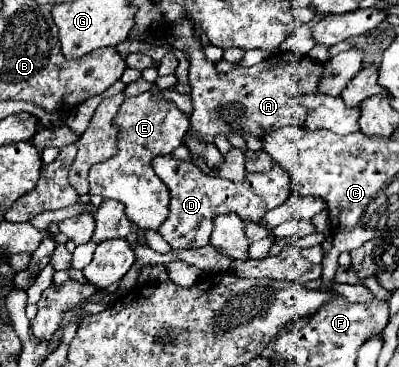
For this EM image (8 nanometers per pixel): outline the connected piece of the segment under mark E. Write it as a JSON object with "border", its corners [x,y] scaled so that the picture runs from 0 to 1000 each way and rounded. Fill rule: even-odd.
{"border":[[[356,253],[306,281],[291,341],[301,351],[301,390],[291,428],[241,444],[226,455],[221,499],[226,531],[261,542],[291,542],[316,559],[316,586],[351,624],[396,624],[424,583],[426,531],[406,488],[381,466],[381,433],[391,422],[419,422],[421,401],[456,392],[466,351],[476,346],[471,313],[461,313],[431,275],[401,253]]]}

